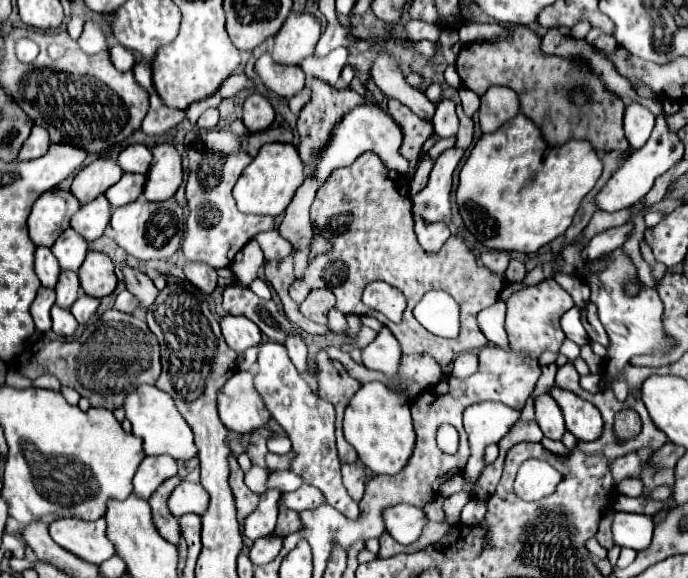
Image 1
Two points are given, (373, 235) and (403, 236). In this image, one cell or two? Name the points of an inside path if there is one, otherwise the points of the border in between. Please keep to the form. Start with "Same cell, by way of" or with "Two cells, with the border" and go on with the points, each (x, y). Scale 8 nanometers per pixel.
Same cell, by way of (386, 242)

